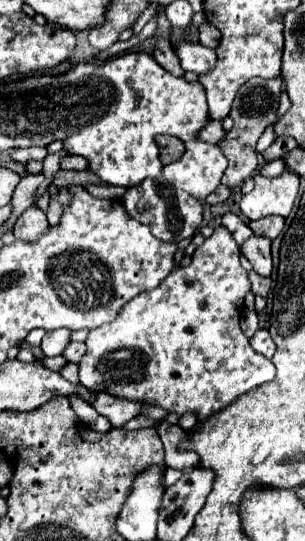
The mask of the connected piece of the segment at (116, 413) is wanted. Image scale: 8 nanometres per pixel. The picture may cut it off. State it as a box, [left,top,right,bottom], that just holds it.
[91,393,145,427]

